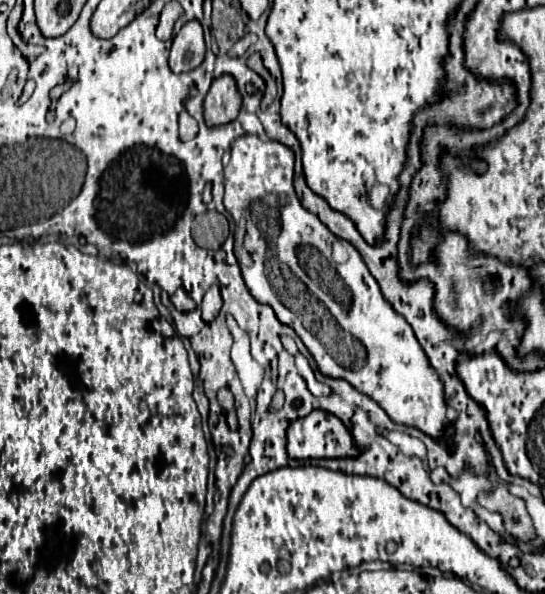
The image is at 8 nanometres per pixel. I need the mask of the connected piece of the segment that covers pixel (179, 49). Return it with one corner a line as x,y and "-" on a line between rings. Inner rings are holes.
189,21
173,39
169,67
173,73
187,73
199,67
203,63
203,57
205,57
203,29
199,21

